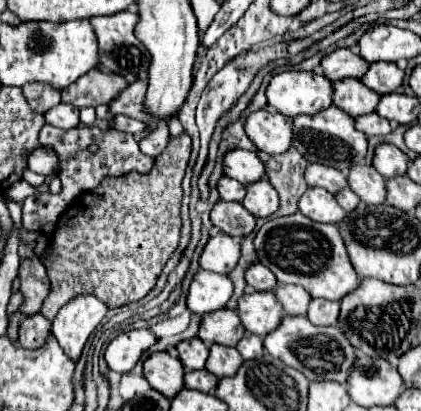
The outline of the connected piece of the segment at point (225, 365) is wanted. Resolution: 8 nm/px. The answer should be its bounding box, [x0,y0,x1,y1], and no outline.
[205,344,243,378]

